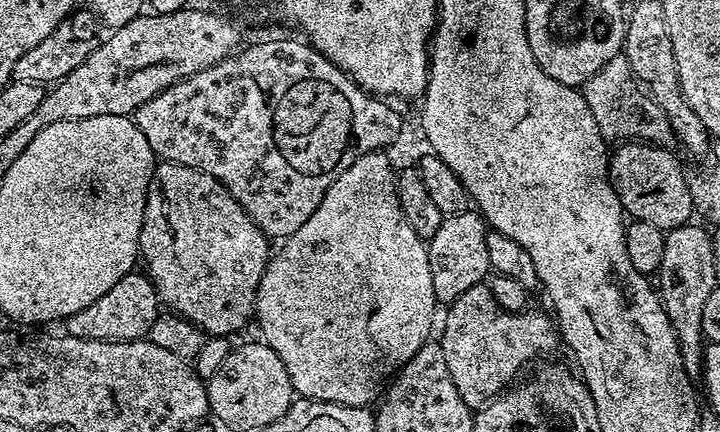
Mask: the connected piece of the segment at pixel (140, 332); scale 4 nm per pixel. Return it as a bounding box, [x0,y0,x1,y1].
[66,271,162,342]

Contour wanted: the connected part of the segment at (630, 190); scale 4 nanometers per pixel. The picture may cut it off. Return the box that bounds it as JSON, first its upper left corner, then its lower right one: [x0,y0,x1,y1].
[610,142,693,234]

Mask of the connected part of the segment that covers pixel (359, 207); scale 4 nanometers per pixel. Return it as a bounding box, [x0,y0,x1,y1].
[255,151,438,408]

